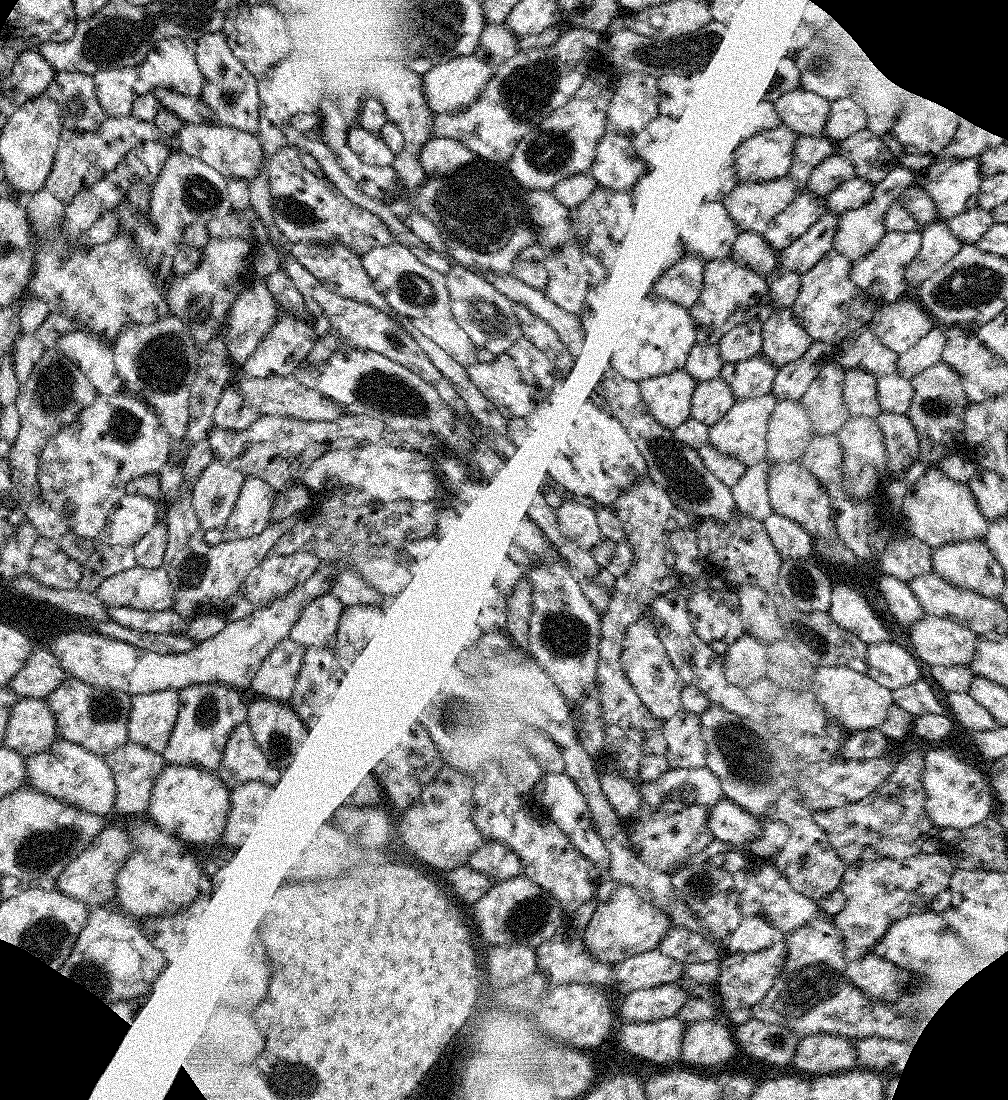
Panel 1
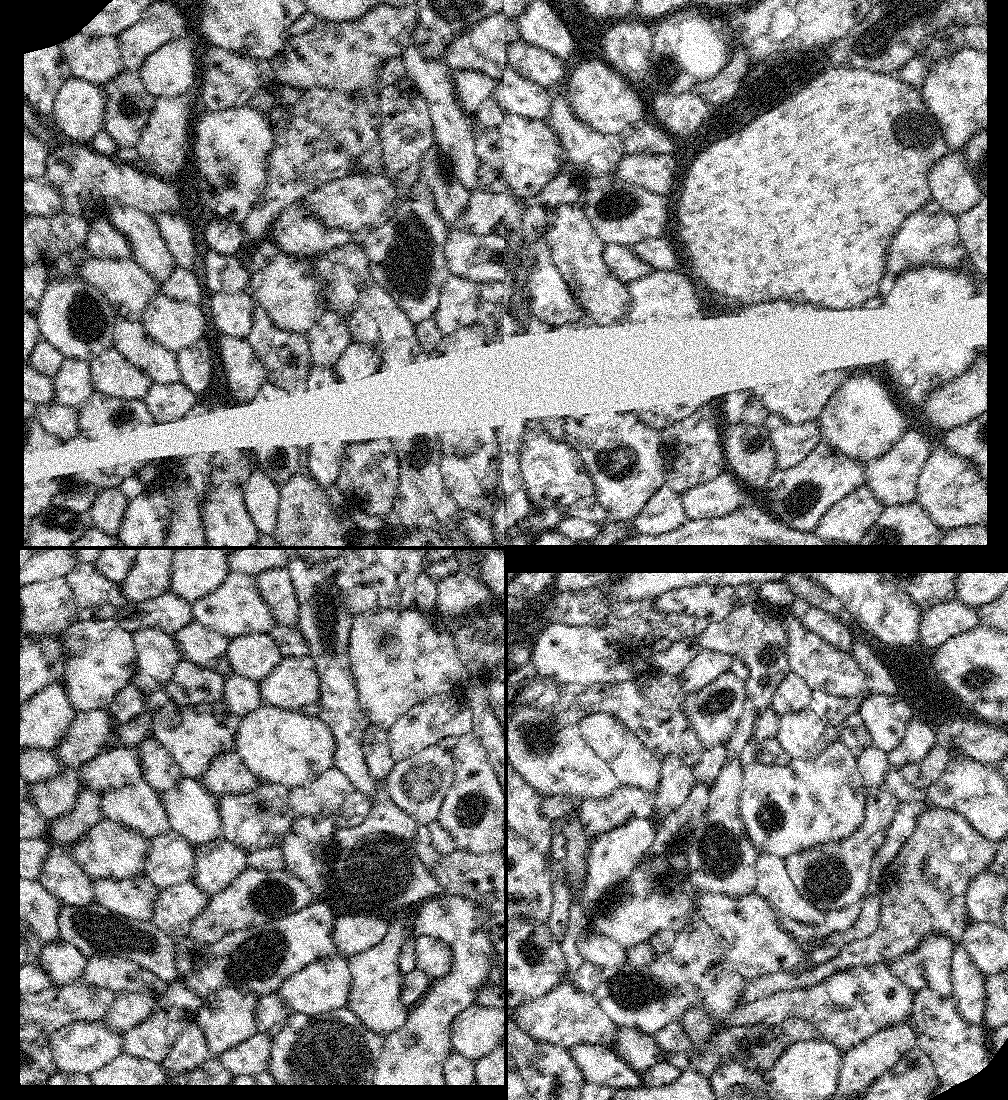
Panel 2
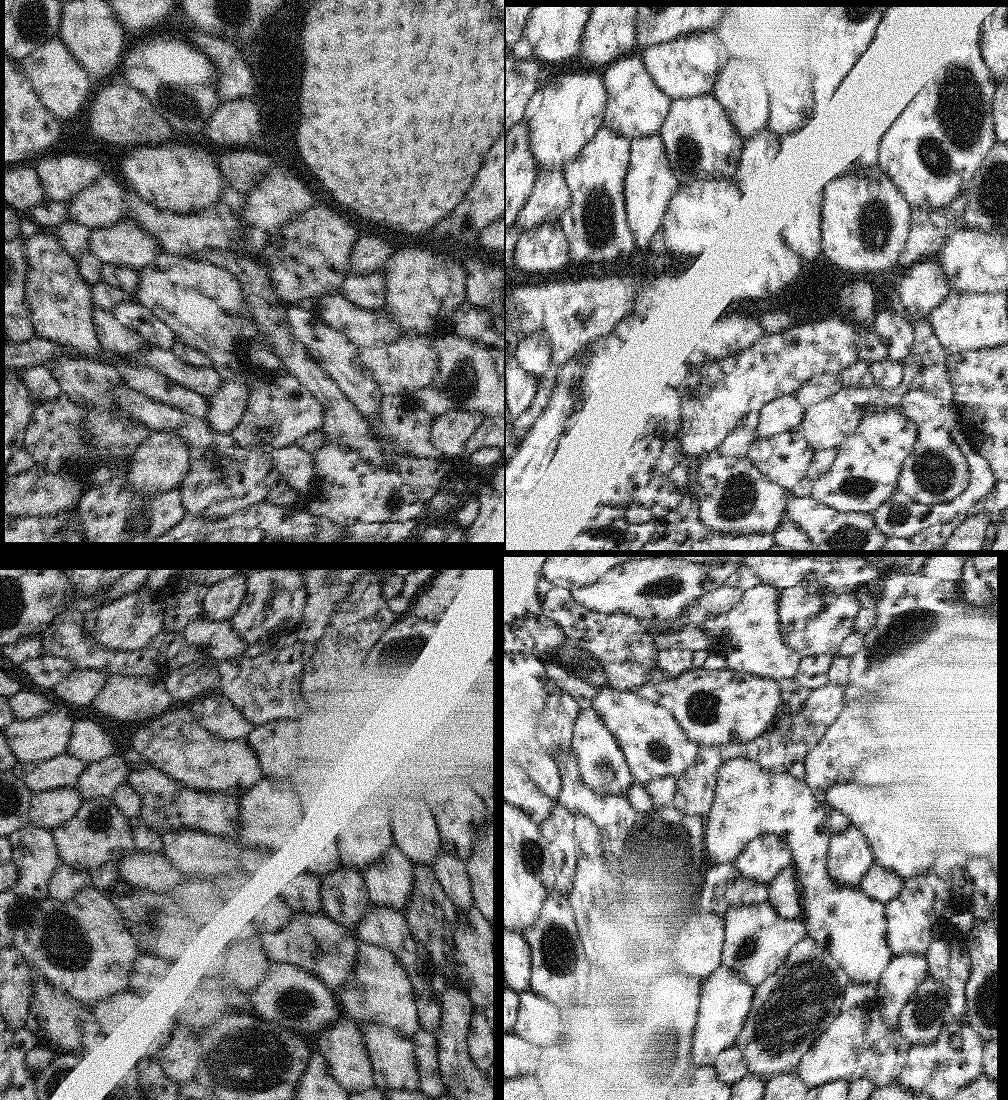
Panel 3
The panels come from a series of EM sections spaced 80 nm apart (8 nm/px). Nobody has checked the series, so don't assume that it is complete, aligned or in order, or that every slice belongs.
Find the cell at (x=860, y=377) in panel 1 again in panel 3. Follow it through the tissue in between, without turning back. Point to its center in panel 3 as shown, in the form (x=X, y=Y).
(x=268, y=910)

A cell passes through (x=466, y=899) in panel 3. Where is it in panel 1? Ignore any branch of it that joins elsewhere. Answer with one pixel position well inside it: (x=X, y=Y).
(x=704, y=362)

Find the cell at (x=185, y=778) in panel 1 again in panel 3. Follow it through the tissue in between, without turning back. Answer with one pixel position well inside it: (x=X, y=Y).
(x=571, y=112)

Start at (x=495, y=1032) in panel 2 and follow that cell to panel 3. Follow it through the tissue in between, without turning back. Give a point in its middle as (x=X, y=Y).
(x=848, y=858)

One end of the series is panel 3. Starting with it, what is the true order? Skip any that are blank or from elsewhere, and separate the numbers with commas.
3, 2, 1

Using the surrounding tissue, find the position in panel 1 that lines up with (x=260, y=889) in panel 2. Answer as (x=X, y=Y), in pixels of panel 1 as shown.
(x=567, y=158)

